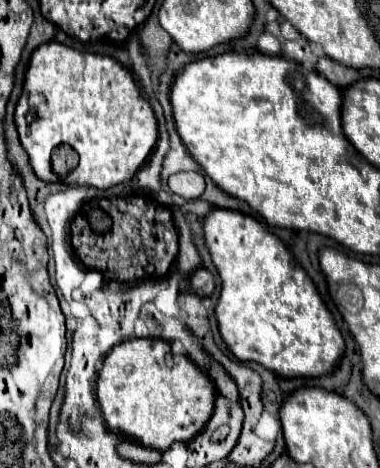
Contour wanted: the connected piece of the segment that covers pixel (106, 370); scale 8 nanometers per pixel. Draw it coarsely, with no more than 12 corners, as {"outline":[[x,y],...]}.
{"outline":[[163,339],[115,345],[107,425],[165,451],[209,421],[215,383]]}

